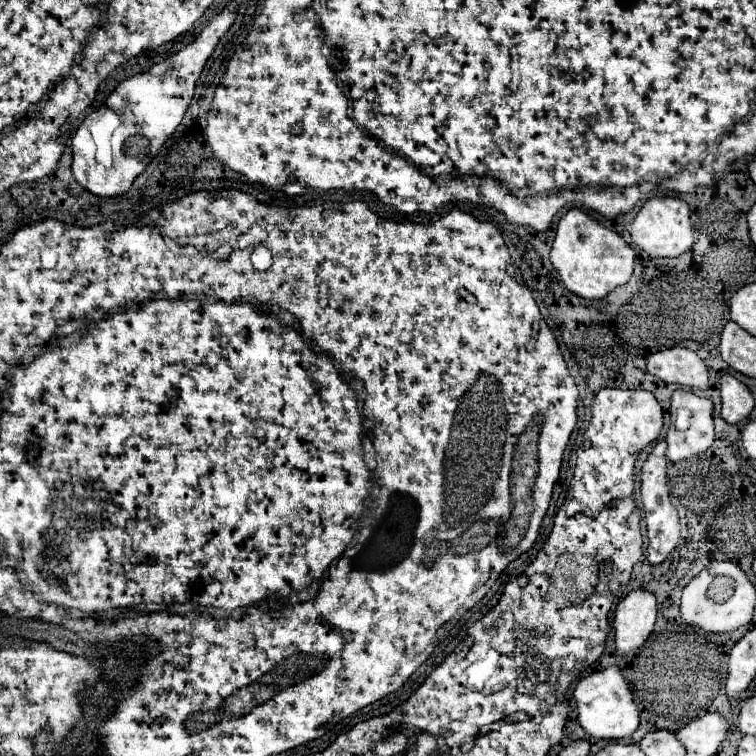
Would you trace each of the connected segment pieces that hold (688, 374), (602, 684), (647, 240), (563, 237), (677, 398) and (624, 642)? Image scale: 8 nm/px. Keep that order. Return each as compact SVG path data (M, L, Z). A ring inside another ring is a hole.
M672 347L656 351L648 357L648 373L656 375L664 383L686 385L690 389L708 389L710 373L706 363L690 349Z
M606 667L602 671L594 671L586 677L582 677L572 693L574 705L576 705L576 721L580 727L594 739L602 741L618 741L632 737L638 729L638 709L632 701L632 693L628 689L626 679L622 677L618 667Z
M652 197L638 211L630 225L630 235L636 247L650 257L680 257L694 243L694 231L690 227L690 209L678 197Z
M570 209L556 227L556 239L550 251L554 269L560 273L568 291L584 299L604 299L618 285L628 283L634 271L634 251L616 231L596 223L582 209Z
M674 391L672 395L672 409L678 411L686 409L690 411L690 423L688 429L680 431L676 427L670 427L666 433L666 459L672 463L678 463L682 459L688 459L692 455L704 453L712 441L714 441L714 425L712 425L712 401L694 395L692 391Z
M636 589L624 597L614 611L616 655L628 657L650 637L656 621L656 597Z

